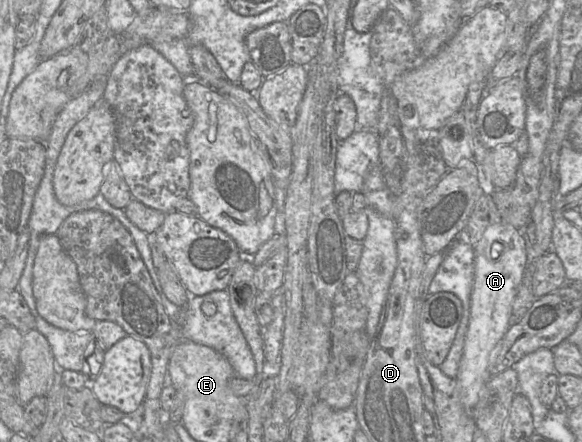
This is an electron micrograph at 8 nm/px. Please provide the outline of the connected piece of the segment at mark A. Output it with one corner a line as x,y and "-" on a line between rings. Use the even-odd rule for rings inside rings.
503,220
502,223
491,225
485,230
474,252
474,282
469,324
456,376
461,401
471,413
486,383
491,378
488,365
490,353
512,324
513,302
527,267
525,239
520,235
519,230
504,223
-
495,242
503,247
503,252
498,260
490,261
489,252

